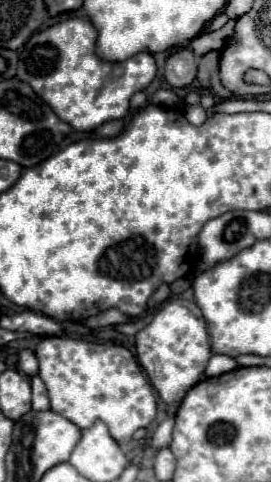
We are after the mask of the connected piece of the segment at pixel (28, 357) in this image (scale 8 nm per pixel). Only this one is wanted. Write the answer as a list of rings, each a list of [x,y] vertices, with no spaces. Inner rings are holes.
[[[23,349],[23,351],[21,351],[19,369],[21,369],[25,375],[29,375],[29,377],[33,377],[33,375],[39,373],[39,367],[37,367],[37,361],[35,361],[33,351],[29,351],[29,349]]]

